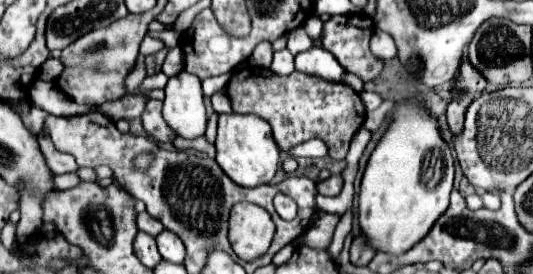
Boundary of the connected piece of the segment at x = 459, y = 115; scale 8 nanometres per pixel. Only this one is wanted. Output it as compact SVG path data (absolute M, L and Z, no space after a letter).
M466 93L460 101L454 101L448 105L446 111L446 119L448 119L448 127L452 133L460 133L464 127L466 107L470 105L470 101L476 97L478 93Z

